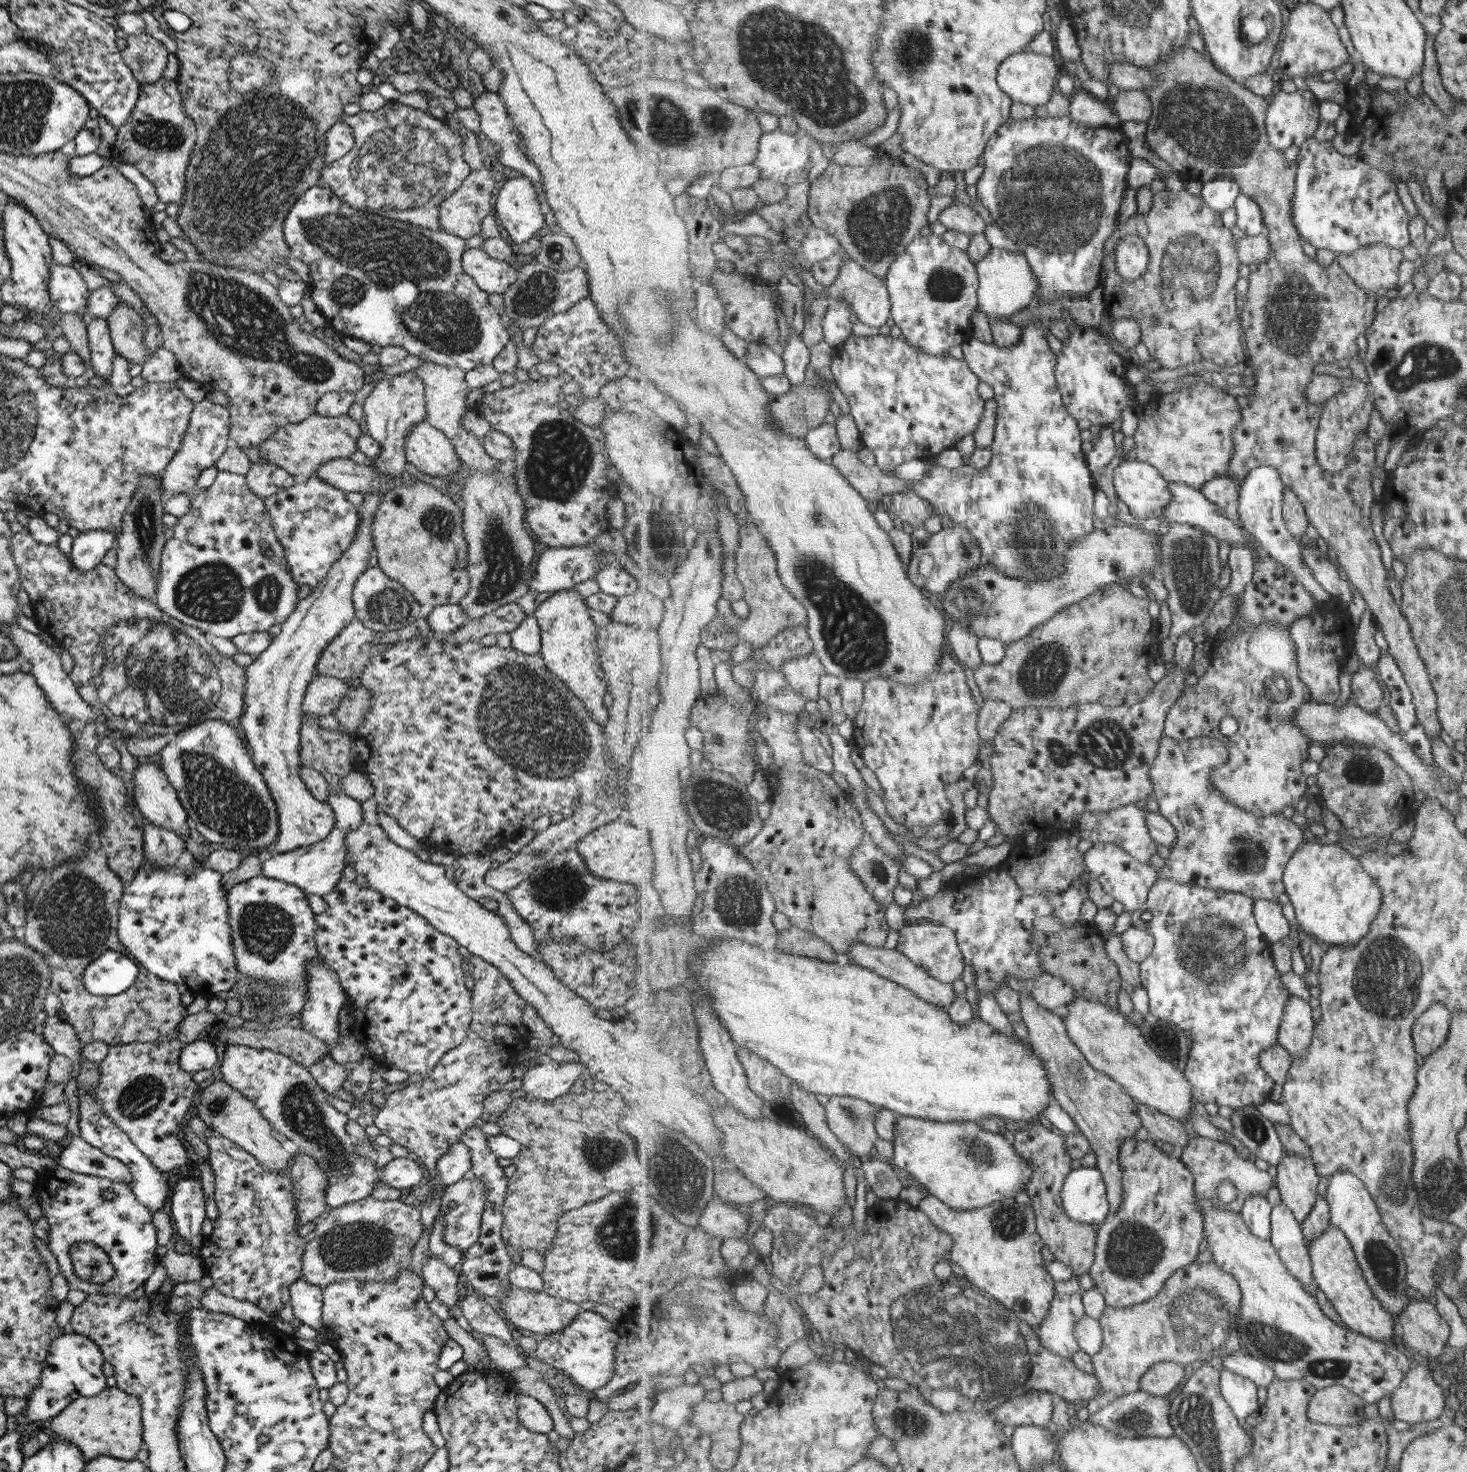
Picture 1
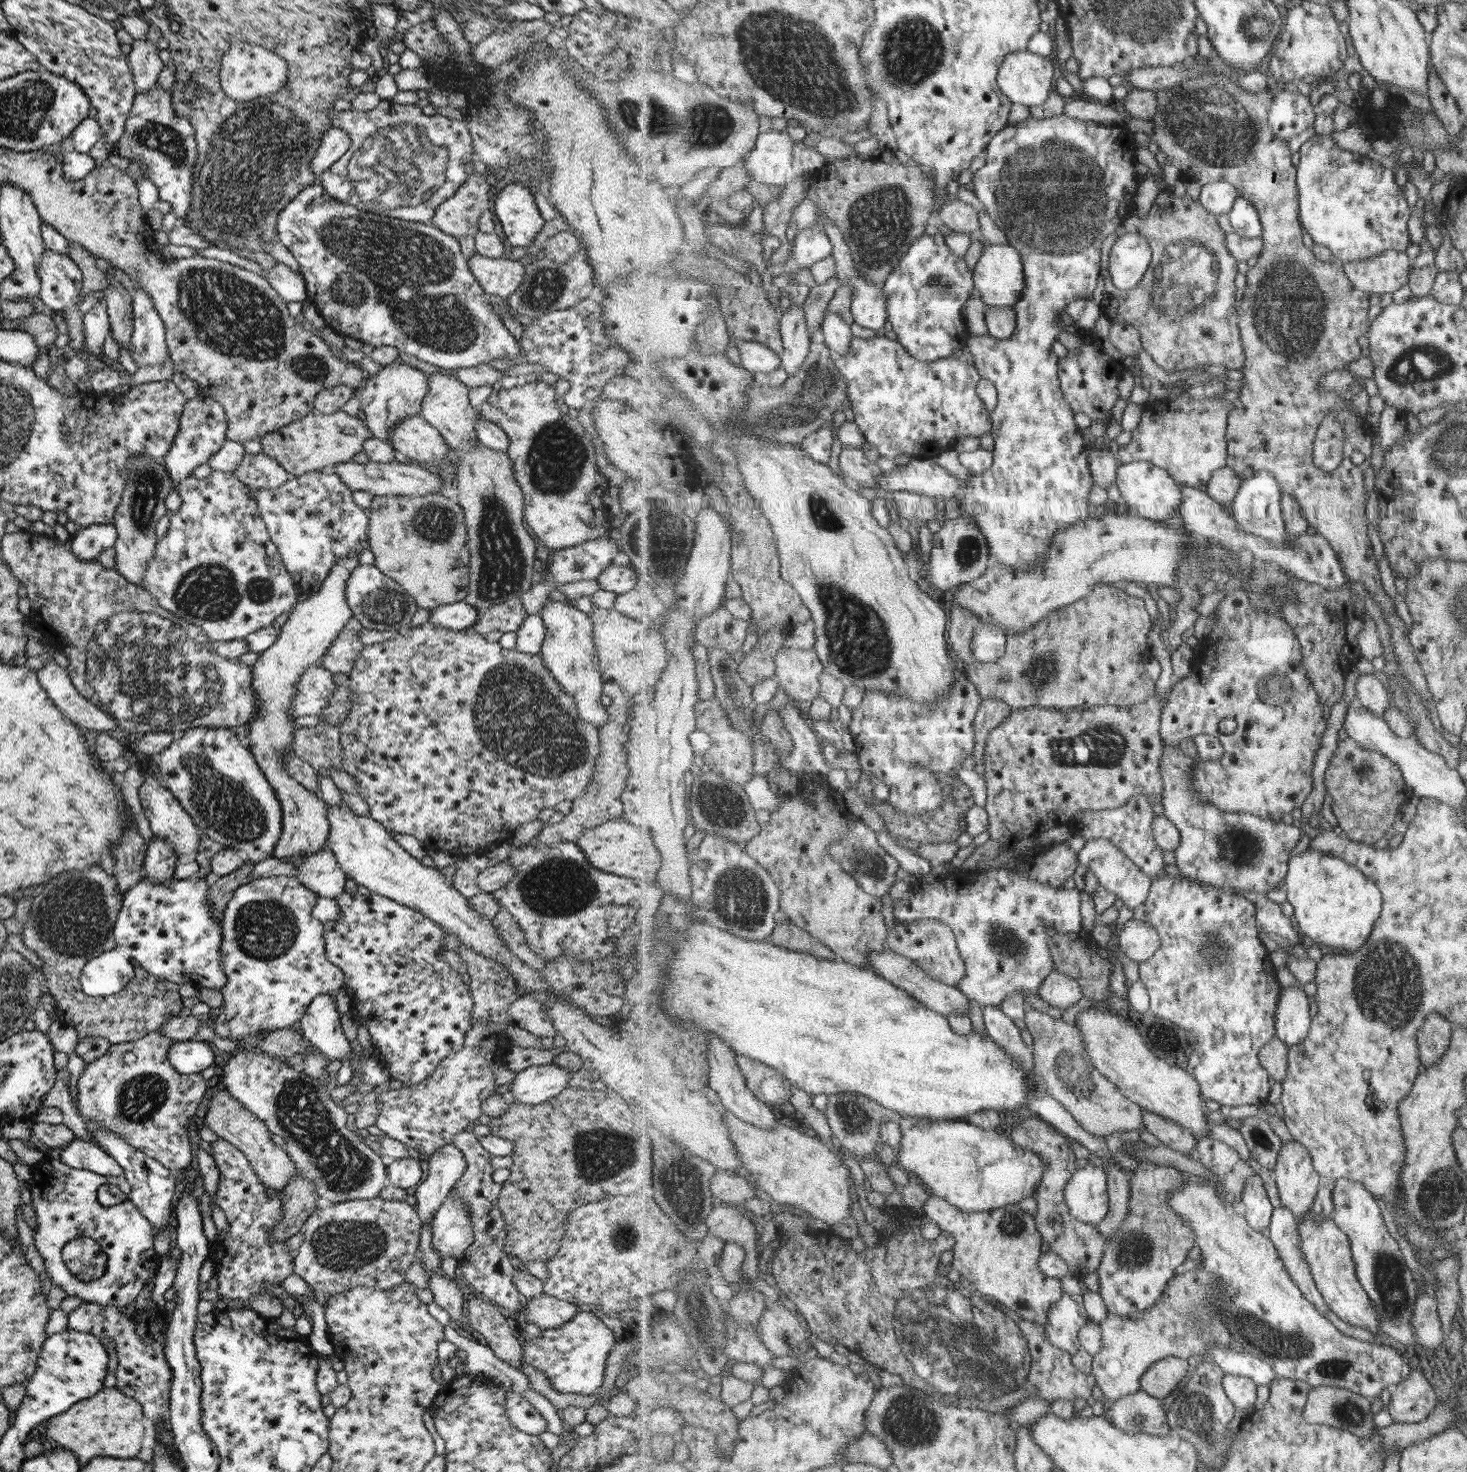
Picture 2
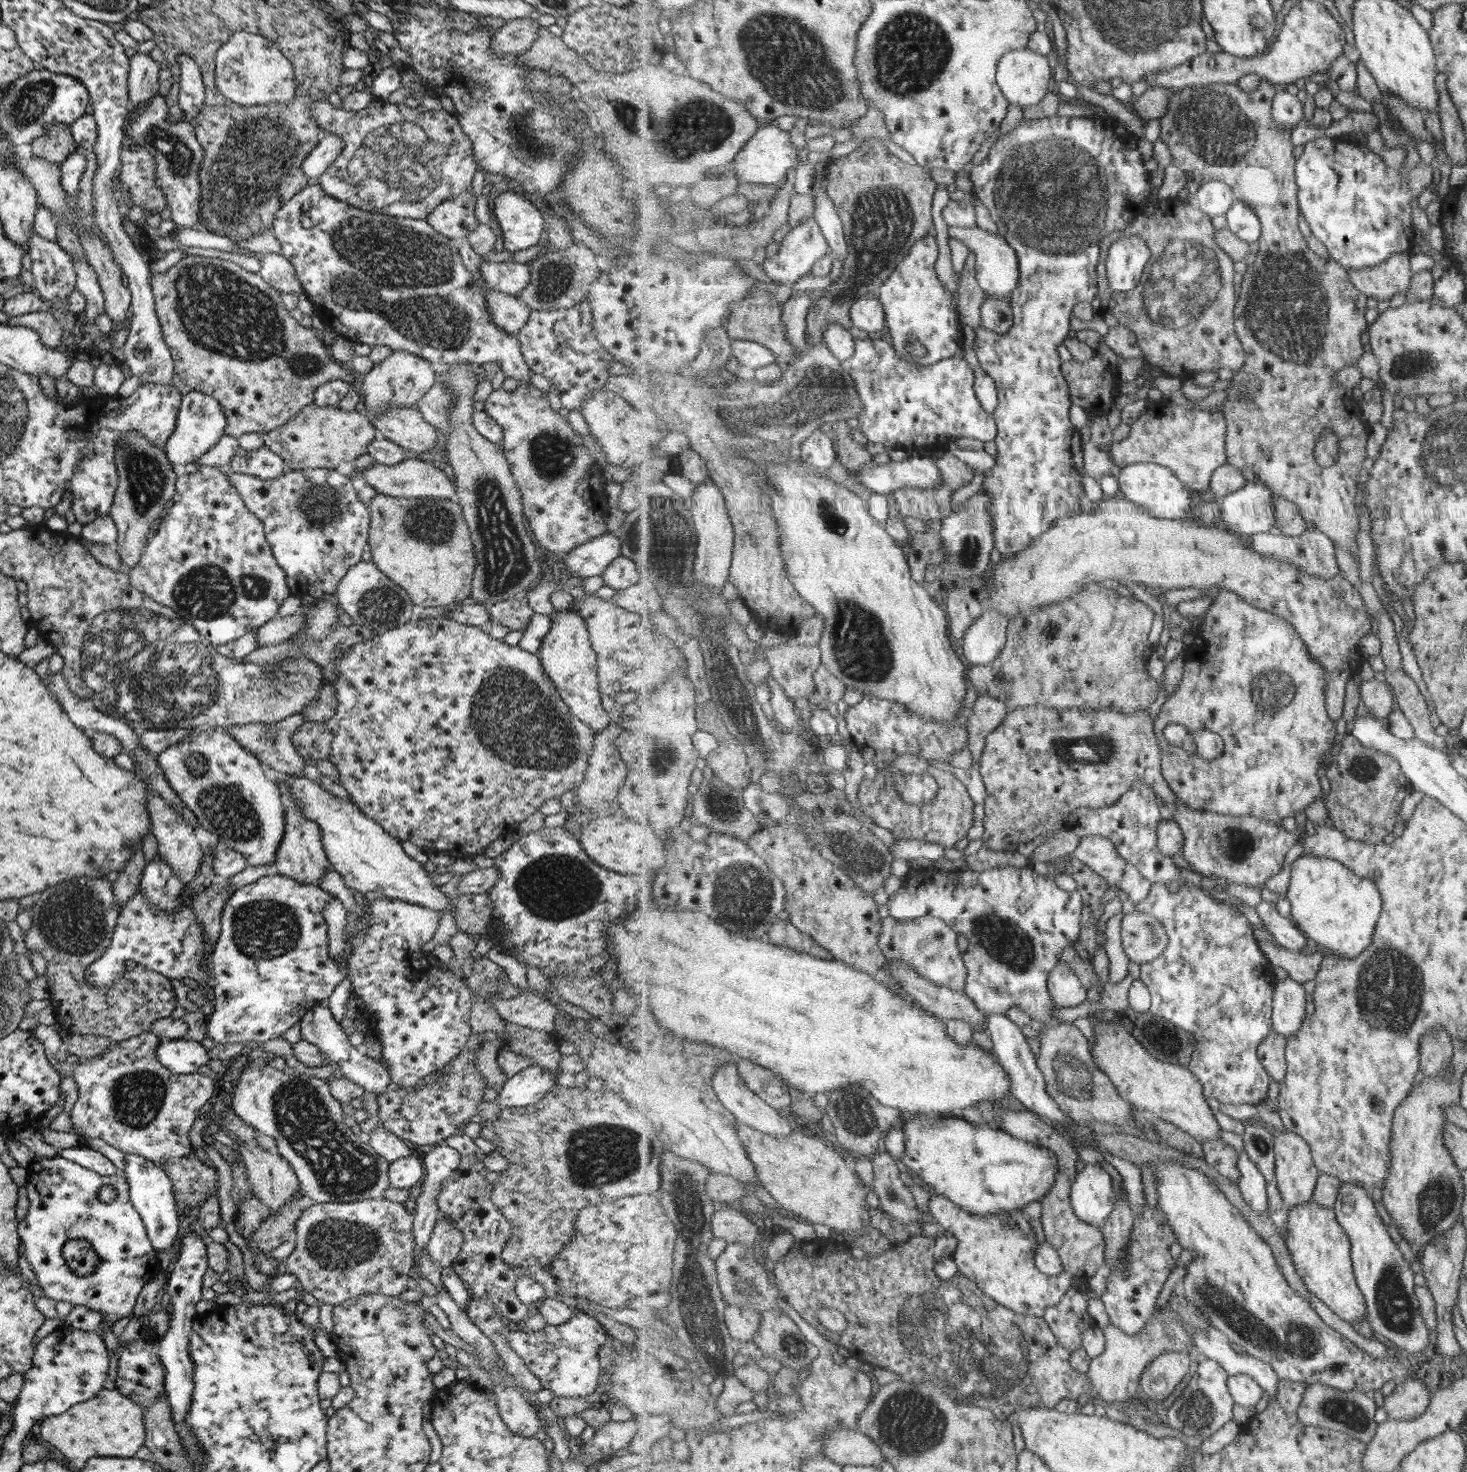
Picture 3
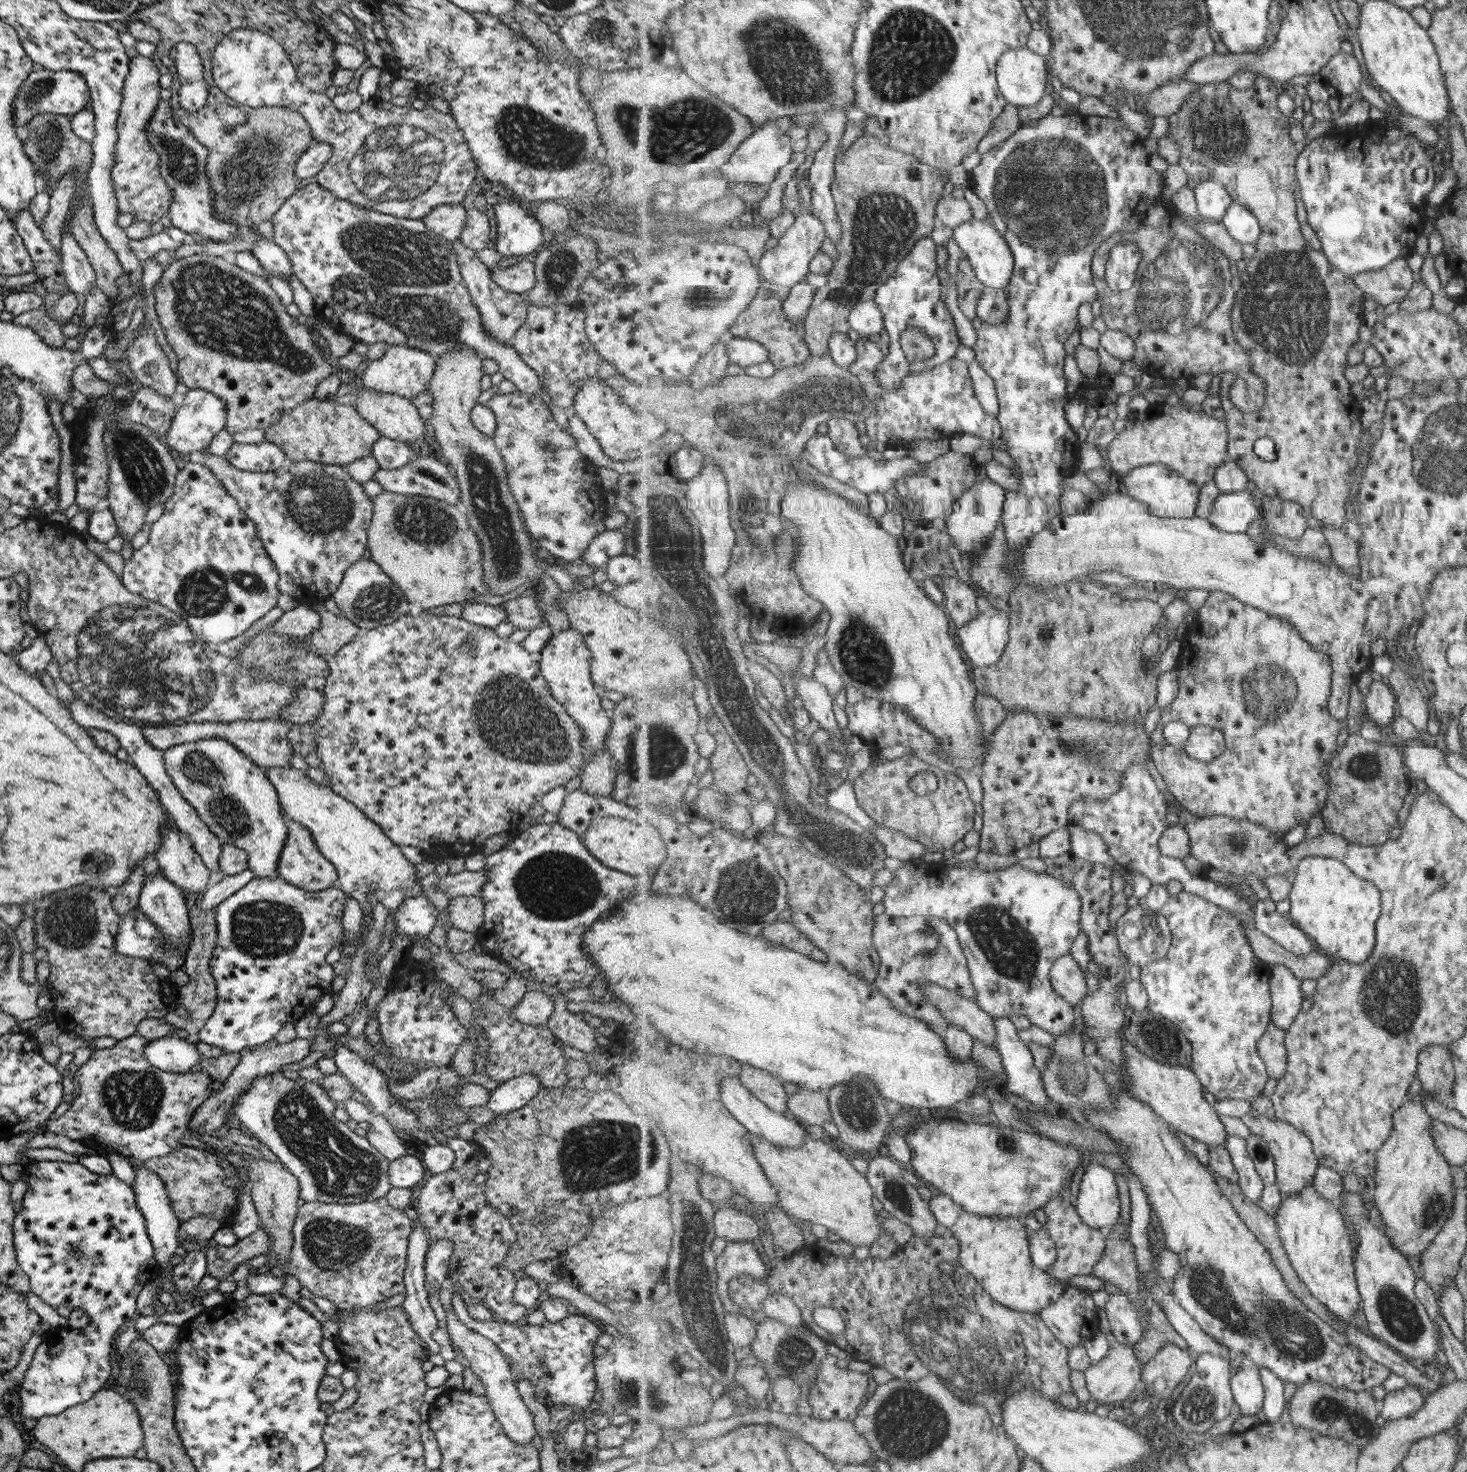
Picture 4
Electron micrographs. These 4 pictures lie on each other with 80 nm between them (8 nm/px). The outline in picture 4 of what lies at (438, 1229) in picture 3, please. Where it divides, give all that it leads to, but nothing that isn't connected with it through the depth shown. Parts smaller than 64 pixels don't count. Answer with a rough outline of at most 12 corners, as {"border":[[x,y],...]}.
{"border":[[437,1239],[426,1250],[424,1287],[438,1294],[445,1284],[452,1244]]}

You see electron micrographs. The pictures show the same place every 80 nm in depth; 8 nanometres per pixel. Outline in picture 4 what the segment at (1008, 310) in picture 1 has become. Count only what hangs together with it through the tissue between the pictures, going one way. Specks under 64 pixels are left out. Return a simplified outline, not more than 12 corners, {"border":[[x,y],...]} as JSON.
{"border":[[973,220],[953,229],[985,287],[1004,289],[1016,265],[994,224]]}

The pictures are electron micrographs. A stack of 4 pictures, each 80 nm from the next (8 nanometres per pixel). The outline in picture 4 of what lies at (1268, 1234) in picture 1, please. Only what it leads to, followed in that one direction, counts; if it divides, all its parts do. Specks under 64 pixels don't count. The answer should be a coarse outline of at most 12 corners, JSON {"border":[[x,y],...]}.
{"border":[[1235,1135],[1226,1142],[1240,1176],[1244,1197],[1263,1198],[1263,1180],[1247,1141]]}

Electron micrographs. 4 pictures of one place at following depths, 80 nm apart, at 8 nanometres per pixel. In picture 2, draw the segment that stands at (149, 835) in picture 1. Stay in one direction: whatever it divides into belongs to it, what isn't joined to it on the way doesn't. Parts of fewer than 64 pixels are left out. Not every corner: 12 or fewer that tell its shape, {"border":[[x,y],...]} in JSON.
{"border":[[153,835],[144,854],[143,877],[164,883],[172,877],[174,846]]}

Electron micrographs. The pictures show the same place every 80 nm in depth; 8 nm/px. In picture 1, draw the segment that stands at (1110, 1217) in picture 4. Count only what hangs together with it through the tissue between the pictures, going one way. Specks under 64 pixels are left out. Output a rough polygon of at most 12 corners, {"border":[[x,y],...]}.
{"border":[[1079,1167],[1062,1190],[1066,1213],[1103,1223],[1112,1212],[1104,1174]]}

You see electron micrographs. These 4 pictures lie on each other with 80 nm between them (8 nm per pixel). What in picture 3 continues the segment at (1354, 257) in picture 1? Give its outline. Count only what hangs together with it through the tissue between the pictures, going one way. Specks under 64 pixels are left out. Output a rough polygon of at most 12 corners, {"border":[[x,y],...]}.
{"border":[[1409,253],[1381,265],[1348,269],[1375,299],[1407,294],[1414,280]]}

